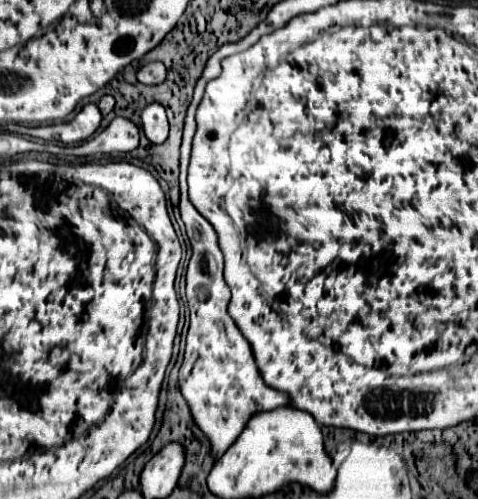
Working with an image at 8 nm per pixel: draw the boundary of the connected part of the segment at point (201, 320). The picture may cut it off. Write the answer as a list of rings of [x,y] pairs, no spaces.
[[[195,107],[187,111],[185,129],[183,129],[183,145],[181,145],[181,219],[187,227],[187,235],[193,247],[193,255],[187,267],[187,303],[189,307],[189,325],[185,359],[179,371],[179,385],[185,401],[191,407],[193,421],[197,427],[209,437],[211,449],[215,457],[241,435],[249,417],[257,411],[271,411],[275,407],[287,405],[283,393],[267,387],[257,373],[257,365],[251,353],[249,343],[233,325],[233,319],[227,313],[227,303],[231,299],[231,291],[223,281],[223,253],[217,241],[217,231],[189,201],[187,193],[187,165],[191,153],[191,137],[195,131]]]

